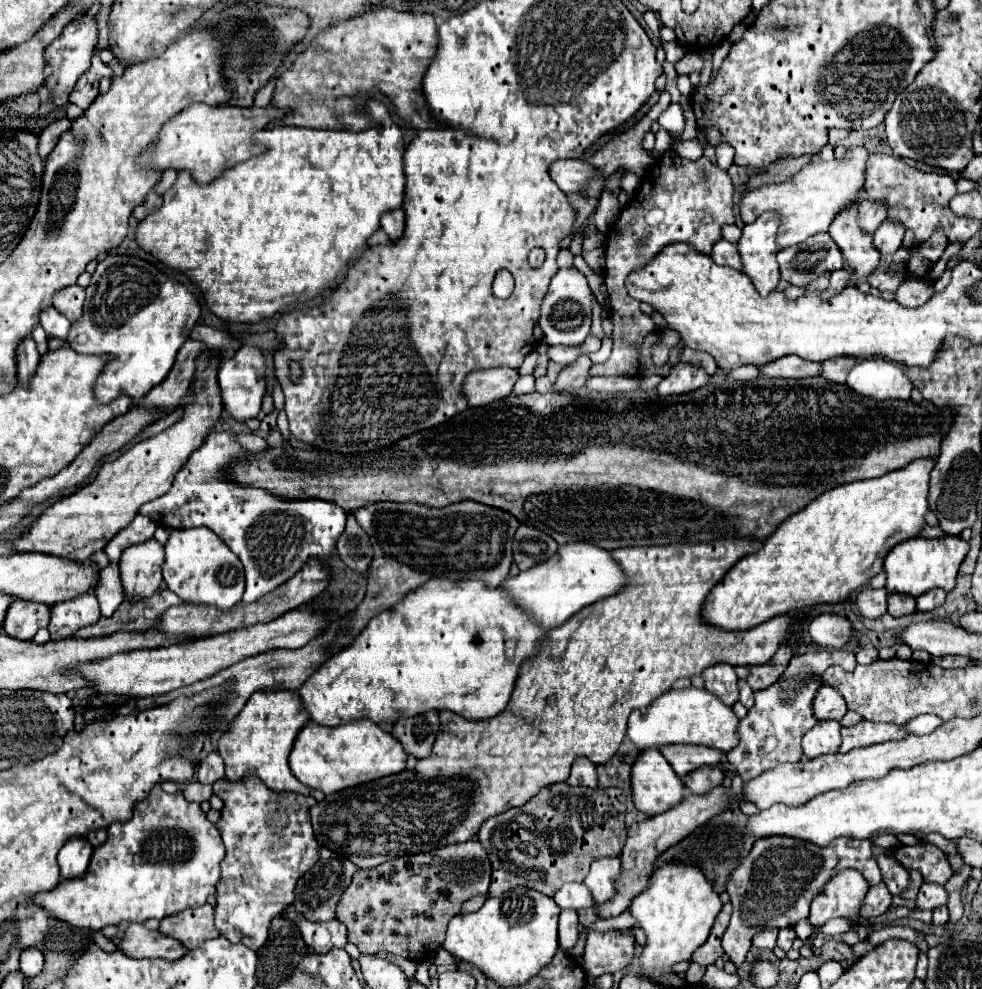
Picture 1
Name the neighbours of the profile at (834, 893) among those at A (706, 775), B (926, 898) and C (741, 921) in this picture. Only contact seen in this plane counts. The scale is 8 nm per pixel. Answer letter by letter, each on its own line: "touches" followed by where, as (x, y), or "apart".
A: apart
B: apart
C: touches (821, 890)

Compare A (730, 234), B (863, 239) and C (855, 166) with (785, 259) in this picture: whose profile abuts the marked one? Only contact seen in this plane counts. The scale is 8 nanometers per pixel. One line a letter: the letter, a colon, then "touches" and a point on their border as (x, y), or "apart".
A: apart
B: touches (838, 246)
C: touches (805, 240)

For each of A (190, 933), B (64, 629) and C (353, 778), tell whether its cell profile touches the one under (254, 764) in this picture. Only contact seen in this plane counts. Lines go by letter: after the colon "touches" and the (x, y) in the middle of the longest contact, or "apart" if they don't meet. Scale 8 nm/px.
A: apart
B: apart
C: touches (289, 754)

